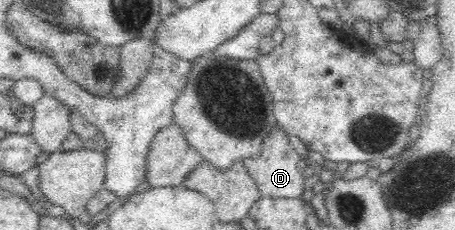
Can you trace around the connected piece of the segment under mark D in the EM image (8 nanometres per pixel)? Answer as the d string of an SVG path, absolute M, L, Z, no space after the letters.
M279 126L273 129L273 133L263 141L263 149L256 158L245 158L242 161L247 168L251 178L255 182L261 197L270 199L299 199L302 201L305 189L301 157L291 146L289 136Z

